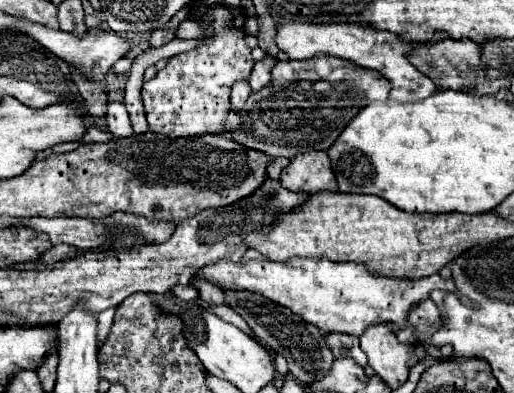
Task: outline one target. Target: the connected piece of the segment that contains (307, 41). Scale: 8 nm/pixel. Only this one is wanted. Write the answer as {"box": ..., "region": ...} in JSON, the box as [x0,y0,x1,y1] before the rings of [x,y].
{"box":[275,22,437,102],"region":[[[281,22],[277,26],[275,42],[291,60],[309,60],[317,54],[329,54],[329,56],[349,60],[361,68],[375,70],[391,82],[391,92],[389,92],[391,100],[399,100],[399,102],[423,100],[429,94],[433,94],[433,90],[437,90],[437,84],[433,84],[433,80],[427,74],[419,72],[409,62],[409,54],[413,50],[411,44],[397,40],[397,36],[391,32],[381,32],[381,30],[367,28],[363,24],[345,24],[345,22],[331,22],[331,24]]]}

